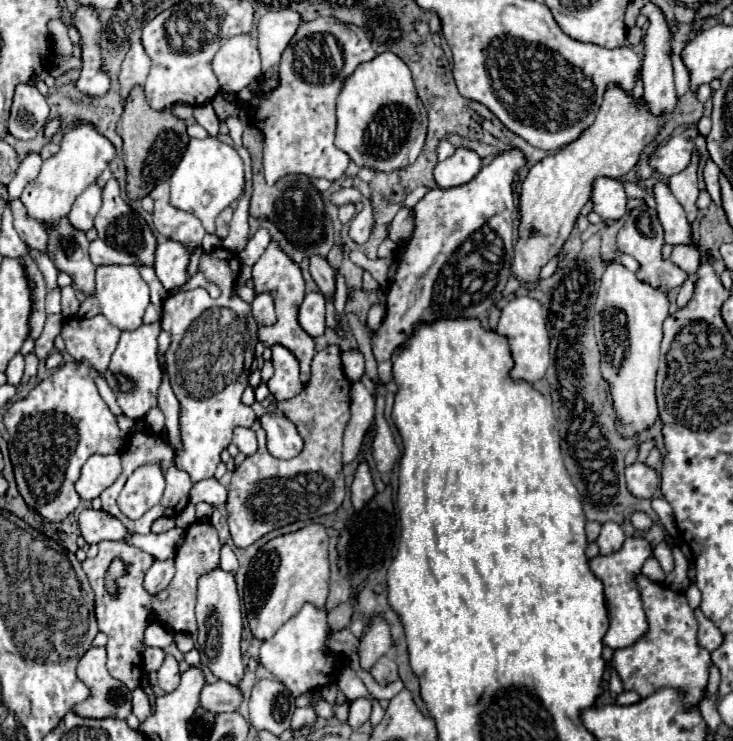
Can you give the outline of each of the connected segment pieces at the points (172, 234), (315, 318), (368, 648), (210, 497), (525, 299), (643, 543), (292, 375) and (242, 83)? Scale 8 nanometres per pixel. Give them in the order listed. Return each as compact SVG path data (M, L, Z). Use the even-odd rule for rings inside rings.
M162 182L152 192L150 198L154 200L154 226L156 230L170 240L184 244L188 250L194 250L202 244L206 234L200 220L184 210L178 210L170 204L170 184Z
M310 292L306 294L304 302L300 304L300 312L298 312L298 322L300 326L312 336L320 336L326 330L324 324L324 310L326 310L326 300L320 292Z
M374 618L370 622L370 632L362 638L358 646L360 664L364 670L370 670L370 666L390 650L390 628L382 618Z
M214 478L196 482L190 490L190 502L198 504L198 502L208 502L212 506L222 506L228 500L228 490Z
M518 296L518 298L510 300L502 308L502 316L500 316L496 332L500 336L508 338L512 360L514 360L514 366L510 370L512 380L524 380L528 384L538 382L546 374L546 368L550 364L550 352L548 352L550 338L548 338L548 330L546 330L546 320L542 324L540 304L530 296Z
M628 536L618 552L612 552L608 556L598 554L596 558L590 560L592 572L602 580L604 584L604 594L606 594L606 608L608 608L608 618L610 618L610 628L604 636L604 644L618 650L632 646L638 642L646 632L648 632L648 622L646 614L642 608L642 598L636 586L636 576L642 570L642 564L652 556L652 546L644 538Z
M284 346L272 348L272 362L274 362L274 376L268 382L268 388L272 396L282 402L298 396L304 390L304 384L300 384L298 378L298 360L296 356L286 350Z
M250 34L232 36L218 50L212 66L222 90L240 92L260 76L258 46Z

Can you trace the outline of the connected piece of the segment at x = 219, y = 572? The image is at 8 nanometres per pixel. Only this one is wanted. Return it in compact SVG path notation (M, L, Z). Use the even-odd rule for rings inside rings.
M220 566L212 572L206 572L198 580L198 604L196 604L196 620L198 620L198 648L200 660L204 666L212 670L220 680L240 684L244 676L244 664L240 654L242 640L242 606L236 588L236 574L226 572Z

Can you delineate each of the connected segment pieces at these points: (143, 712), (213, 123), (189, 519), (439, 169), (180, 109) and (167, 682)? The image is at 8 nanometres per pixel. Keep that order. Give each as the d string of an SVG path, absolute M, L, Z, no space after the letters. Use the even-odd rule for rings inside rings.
M138 686L134 692L132 692L132 704L134 704L134 714L136 714L136 718L140 720L140 722L144 722L150 714L152 714L152 710L150 710L150 702L148 702L148 696L144 694L144 690Z
M212 104L194 106L194 120L196 120L200 126L204 126L210 136L216 136L216 134L218 134L218 116L216 116Z
M188 504L184 508L184 512L180 512L180 516L176 516L176 526L182 526L182 528L188 528L190 524L196 522L196 516L194 516L194 506Z
M458 148L454 156L444 162L438 162L434 168L434 180L438 188L454 188L470 182L482 168L482 162L476 152Z
M172 104L172 106L164 108L164 110L170 110L180 120L190 120L192 118L192 106L190 104Z
M166 656L164 664L158 670L158 684L164 692L172 692L180 684L180 668L172 656Z

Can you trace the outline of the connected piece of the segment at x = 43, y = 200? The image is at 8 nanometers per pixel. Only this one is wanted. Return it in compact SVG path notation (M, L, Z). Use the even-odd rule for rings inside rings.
M74 124L68 132L64 132L60 152L42 164L38 178L28 182L20 196L28 218L38 220L46 226L52 226L56 224L56 220L62 220L70 212L80 192L84 192L84 188L96 182L96 178L106 170L114 156L114 146L90 124Z

